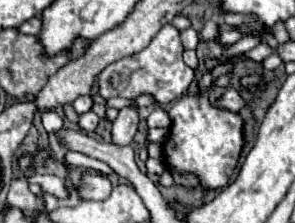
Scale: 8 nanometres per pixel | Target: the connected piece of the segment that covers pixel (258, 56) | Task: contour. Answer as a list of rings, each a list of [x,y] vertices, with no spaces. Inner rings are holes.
[[[260,43],[258,47],[254,47],[252,51],[248,51],[248,53],[244,53],[244,55],[240,55],[242,59],[250,59],[250,61],[262,61],[262,59],[266,59],[270,53],[274,53],[274,49],[270,49],[268,47],[268,43]]]

